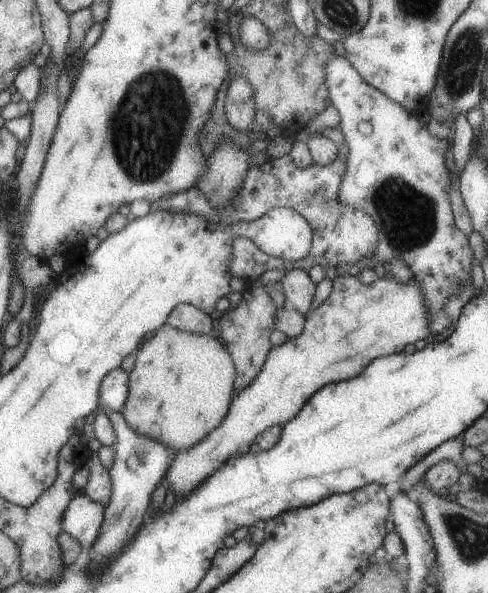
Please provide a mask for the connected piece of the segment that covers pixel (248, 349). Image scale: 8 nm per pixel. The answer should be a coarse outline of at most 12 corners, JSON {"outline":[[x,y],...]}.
{"outline":[[257,280],[217,316],[246,389],[272,347],[277,306]]}

